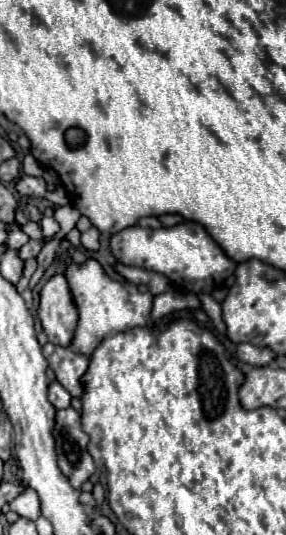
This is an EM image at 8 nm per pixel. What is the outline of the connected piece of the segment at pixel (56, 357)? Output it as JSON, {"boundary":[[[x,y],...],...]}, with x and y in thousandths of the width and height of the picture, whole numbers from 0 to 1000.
{"boundary":[[[157,643],[150,662],[185,688],[199,710],[234,725],[248,740],[283,740],[290,721],[283,721],[283,703],[304,695],[311,669],[283,662],[255,662],[241,650],[213,650],[192,643]]]}

